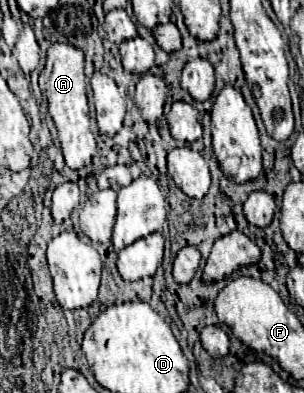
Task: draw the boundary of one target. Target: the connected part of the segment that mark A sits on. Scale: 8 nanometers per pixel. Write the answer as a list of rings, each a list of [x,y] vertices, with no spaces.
[[[54,43],[48,49],[46,65],[39,76],[42,95],[47,100],[48,113],[58,129],[60,147],[70,169],[80,169],[90,163],[96,153],[96,139],[90,131],[88,101],[86,101],[86,79],[84,79],[84,53],[72,45]]]

